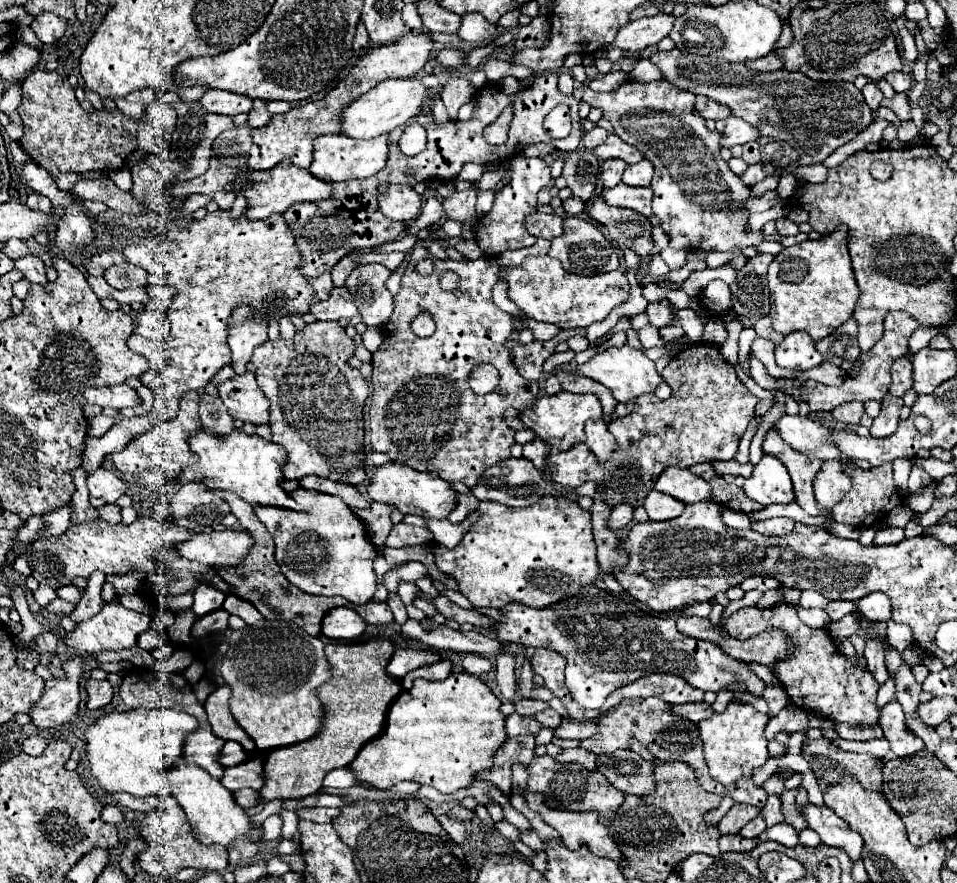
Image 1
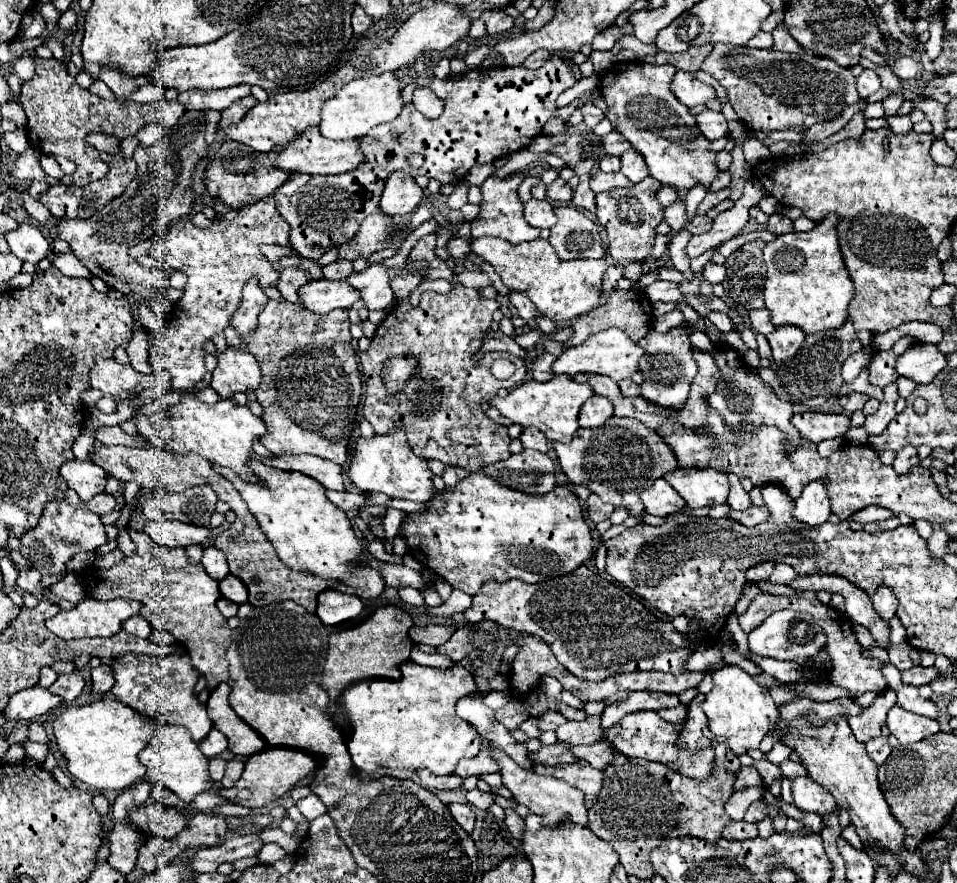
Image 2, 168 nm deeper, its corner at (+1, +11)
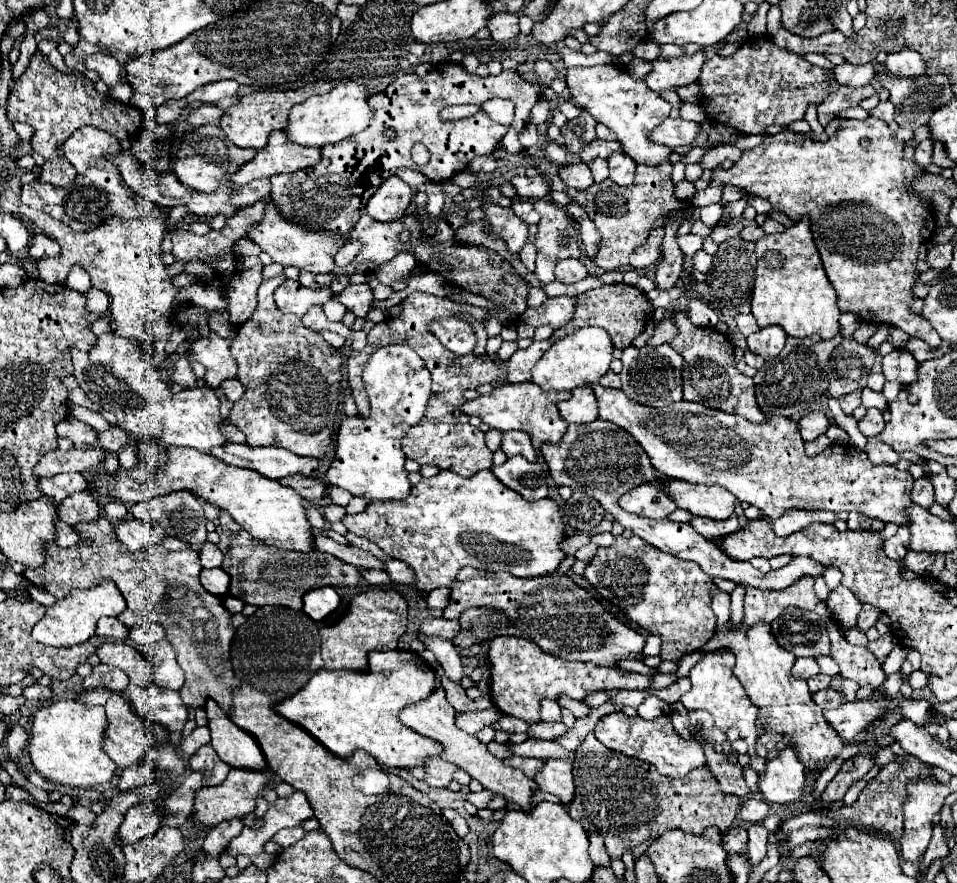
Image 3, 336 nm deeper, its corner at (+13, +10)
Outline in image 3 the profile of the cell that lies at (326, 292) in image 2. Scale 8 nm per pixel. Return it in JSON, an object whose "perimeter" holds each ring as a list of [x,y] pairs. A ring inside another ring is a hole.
{"perimeter":[[[284,280],[278,288],[276,288],[276,306],[280,312],[292,312],[296,316],[304,316],[312,306],[316,304],[324,304],[330,300],[330,288],[320,288],[320,290],[312,290],[312,288],[304,288],[300,286],[296,280]]]}

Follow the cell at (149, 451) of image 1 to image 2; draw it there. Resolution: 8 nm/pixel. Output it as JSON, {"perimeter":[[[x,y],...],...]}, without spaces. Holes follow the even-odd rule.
{"perimeter":[[[114,425],[114,427],[102,427],[96,433],[96,441],[102,443],[103,447],[152,447],[152,443],[148,441],[148,437],[144,437],[140,433],[128,435],[118,425]]]}

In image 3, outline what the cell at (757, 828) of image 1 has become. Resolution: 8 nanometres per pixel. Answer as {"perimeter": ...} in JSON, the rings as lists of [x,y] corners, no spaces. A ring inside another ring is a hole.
{"perimeter":[[[748,798],[740,806],[740,818],[746,822],[760,822],[768,816],[770,806],[760,798]]]}

